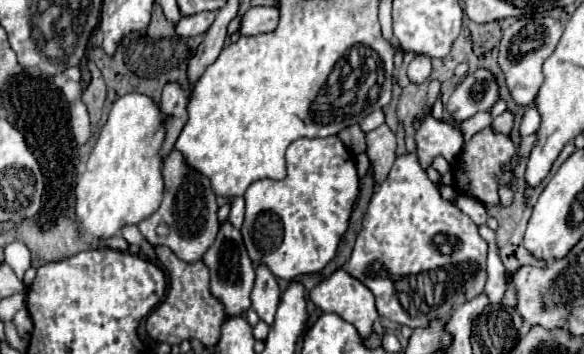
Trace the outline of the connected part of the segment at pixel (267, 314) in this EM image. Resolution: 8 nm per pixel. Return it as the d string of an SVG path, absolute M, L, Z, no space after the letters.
M261 262L255 266L255 286L253 286L253 292L251 292L251 306L253 310L259 314L259 318L267 324L273 322L273 316L275 316L275 310L277 310L277 304L279 304L279 286L277 286L277 280L275 276L271 274L271 270Z

